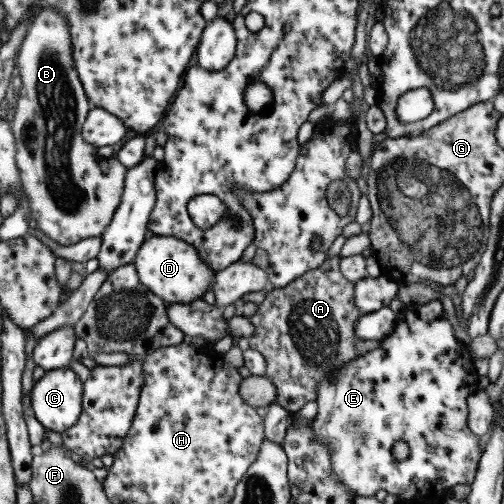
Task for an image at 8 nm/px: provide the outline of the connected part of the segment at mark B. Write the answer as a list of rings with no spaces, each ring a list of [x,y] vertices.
[[[47,5],[40,8],[40,11],[36,14],[35,18],[32,20],[32,24],[30,24],[30,27],[27,30],[23,44],[20,45],[19,51],[17,52],[16,73],[19,74],[22,79],[22,86],[18,89],[20,97],[14,105],[16,110],[10,112],[14,118],[11,122],[11,129],[16,141],[16,164],[20,172],[21,188],[23,188],[23,192],[25,192],[25,196],[27,196],[27,201],[29,202],[31,216],[36,220],[36,224],[38,224],[38,228],[44,236],[52,238],[54,242],[58,242],[58,244],[62,244],[62,246],[70,246],[85,238],[90,238],[92,236],[101,237],[103,235],[103,232],[106,230],[108,224],[110,224],[116,209],[120,206],[125,183],[125,174],[127,171],[127,168],[116,158],[106,159],[102,158],[102,156],[98,156],[98,154],[96,154],[97,148],[84,140],[83,124],[85,123],[88,113],[92,109],[92,104],[89,102],[87,94],[84,92],[82,83],[80,82],[78,73],[75,69],[75,64],[73,63],[69,28],[70,25],[68,25],[68,21],[66,21],[64,15],[60,15],[58,11],[48,9]]]

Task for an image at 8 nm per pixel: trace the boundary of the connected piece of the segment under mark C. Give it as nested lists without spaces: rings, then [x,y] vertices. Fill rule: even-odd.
[[[69,368],[48,371],[34,384],[31,391],[33,414],[44,427],[57,433],[68,431],[76,424],[82,412],[83,383]]]

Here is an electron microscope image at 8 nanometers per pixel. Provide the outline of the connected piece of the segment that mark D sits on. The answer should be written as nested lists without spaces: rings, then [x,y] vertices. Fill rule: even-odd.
[[[150,234],[138,249],[132,263],[137,270],[139,281],[166,303],[190,304],[202,298],[208,290],[213,290],[217,273],[201,259],[196,248],[174,236]]]

